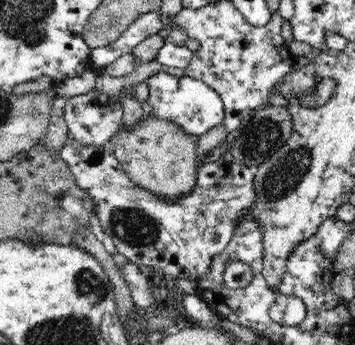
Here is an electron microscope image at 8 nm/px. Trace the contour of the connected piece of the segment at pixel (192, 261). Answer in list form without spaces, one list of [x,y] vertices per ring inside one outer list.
[[[72,138],[68,139],[62,147],[60,157],[70,166],[78,187],[86,190],[96,204],[94,215],[98,217],[104,233],[110,235],[116,252],[127,257],[132,263],[160,267],[168,277],[183,277],[197,283],[210,273],[214,258],[220,256],[228,246],[237,217],[253,203],[255,169],[242,163],[232,164],[219,159],[202,164],[198,171],[199,185],[194,191],[187,197],[166,200],[136,186],[136,183],[128,178],[123,165],[114,154],[108,153],[105,147],[85,147]]]

